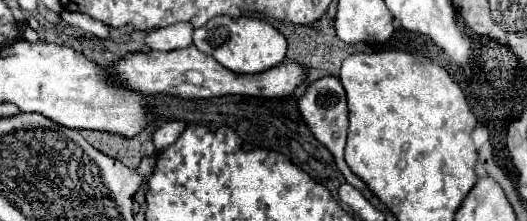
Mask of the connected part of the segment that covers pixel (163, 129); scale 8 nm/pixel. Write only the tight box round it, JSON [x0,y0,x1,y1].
[153,120,185,152]

